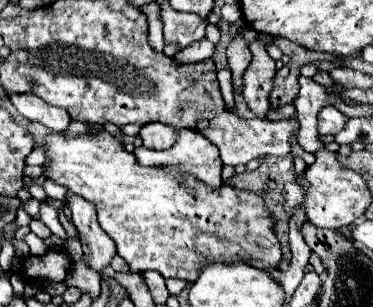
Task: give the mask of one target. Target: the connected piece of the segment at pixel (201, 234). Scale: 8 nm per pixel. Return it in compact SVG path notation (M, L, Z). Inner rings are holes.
M106 131L82 133L76 137L70 137L66 133L48 133L40 149L46 157L42 165L42 175L48 181L66 187L70 193L94 203L100 227L116 243L118 255L130 265L132 273L144 273L154 269L162 277L178 277L192 283L198 279L200 271L212 263L230 265L242 261L256 269L270 271L282 259L280 243L274 235L274 221L264 209L264 201L260 201L260 197L254 193L240 191L228 185L222 185L218 191L212 191L204 189L204 185L196 185L196 181L188 177L188 185L198 191L196 197L188 195L174 181L174 169L168 171L140 165L134 153L128 153L124 145Z

